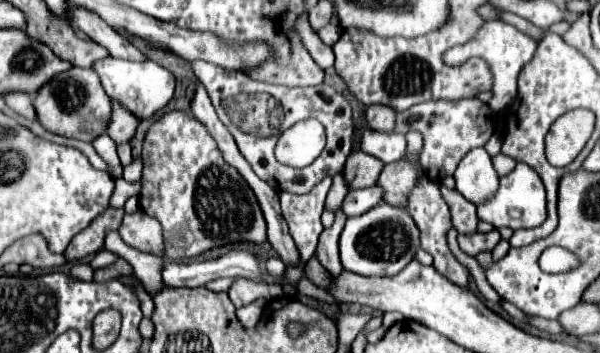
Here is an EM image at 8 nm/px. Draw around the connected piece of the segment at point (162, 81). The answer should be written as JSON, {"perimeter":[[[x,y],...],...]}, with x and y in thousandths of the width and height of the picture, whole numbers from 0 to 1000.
{"perimeter":[[[177,161],[163,173],[163,184],[153,184],[153,195],[163,207],[173,258],[183,275],[197,275],[217,309],[230,337],[247,337],[253,331],[263,309],[277,303],[277,292],[290,269],[290,218],[283,201],[267,190],[257,173],[210,173],[210,167],[193,167],[193,161]]]}

